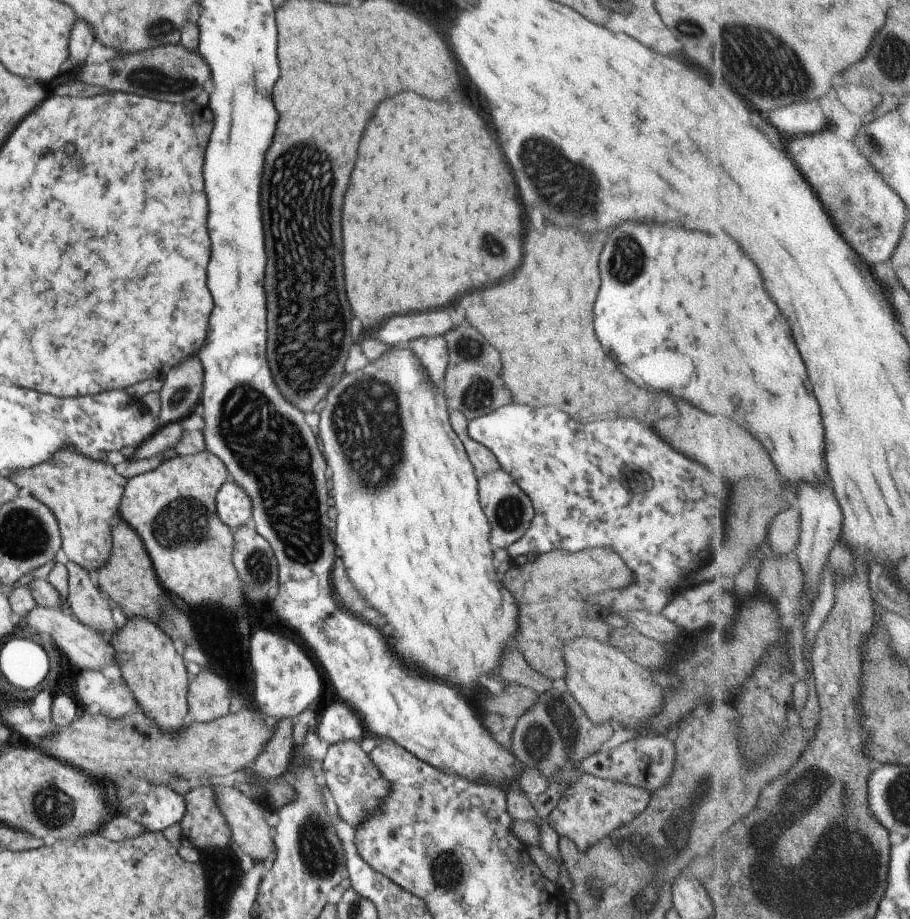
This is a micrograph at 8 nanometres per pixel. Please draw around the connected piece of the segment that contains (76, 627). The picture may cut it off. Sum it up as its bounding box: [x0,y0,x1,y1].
[24,605,118,675]

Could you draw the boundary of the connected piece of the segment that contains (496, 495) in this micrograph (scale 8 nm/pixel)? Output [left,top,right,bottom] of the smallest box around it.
[477,468,534,551]

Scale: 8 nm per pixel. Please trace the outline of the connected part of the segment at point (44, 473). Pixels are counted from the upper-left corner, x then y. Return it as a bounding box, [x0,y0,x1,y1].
[8,448,127,573]

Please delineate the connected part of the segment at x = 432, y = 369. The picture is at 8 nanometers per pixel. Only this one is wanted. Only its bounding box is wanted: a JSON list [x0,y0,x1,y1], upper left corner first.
[409,336,449,386]

